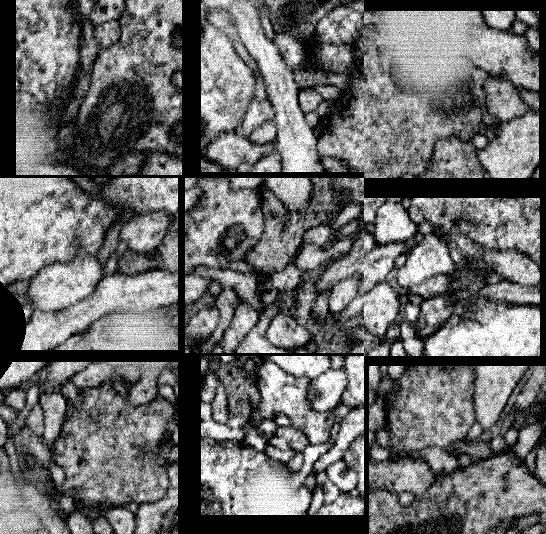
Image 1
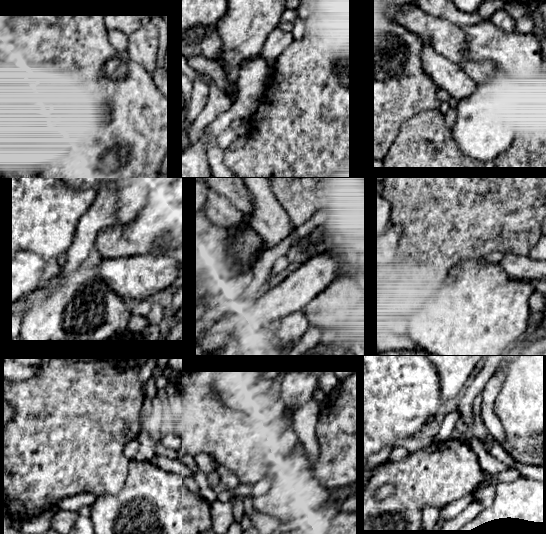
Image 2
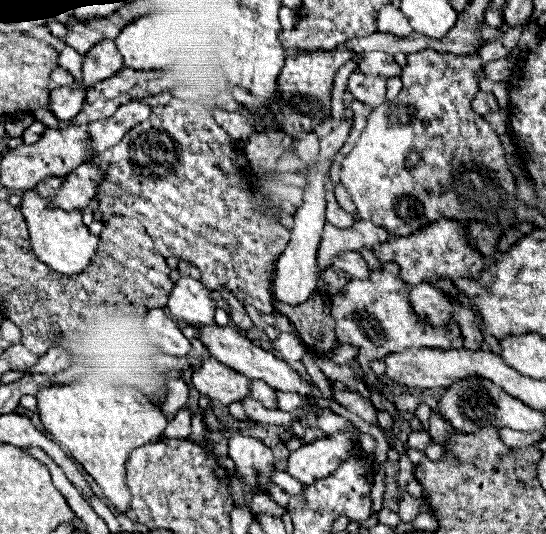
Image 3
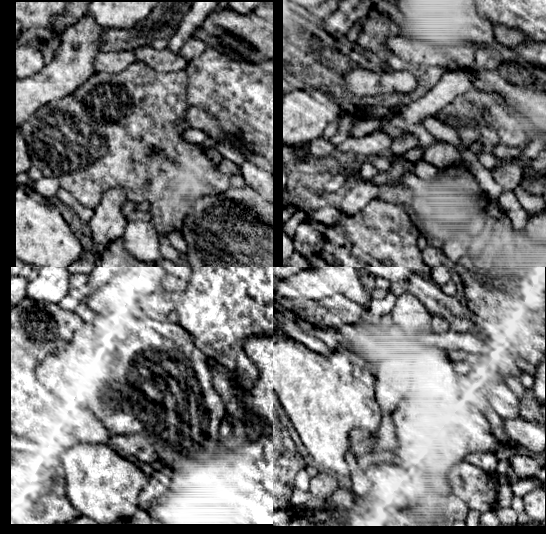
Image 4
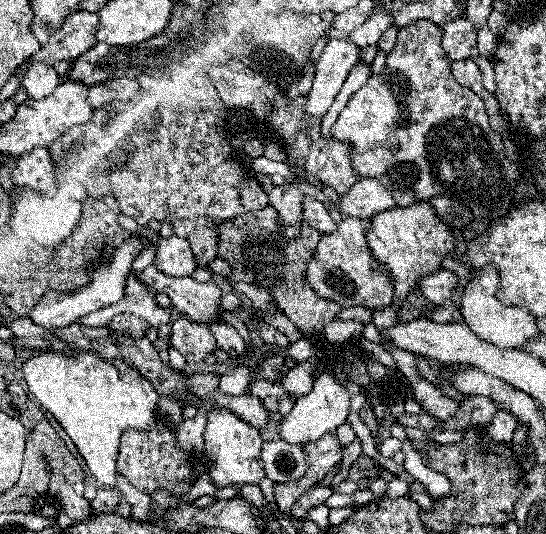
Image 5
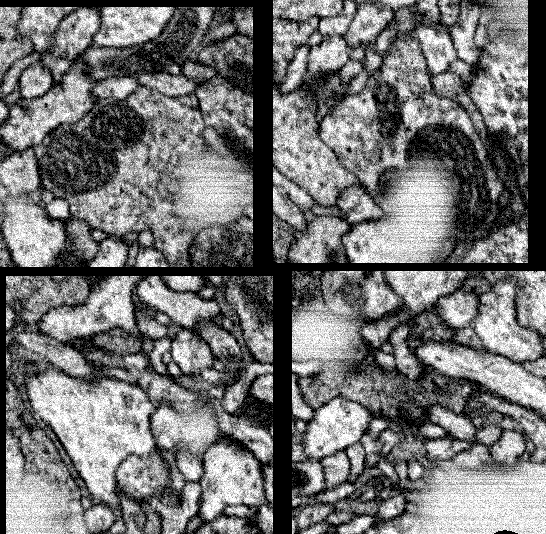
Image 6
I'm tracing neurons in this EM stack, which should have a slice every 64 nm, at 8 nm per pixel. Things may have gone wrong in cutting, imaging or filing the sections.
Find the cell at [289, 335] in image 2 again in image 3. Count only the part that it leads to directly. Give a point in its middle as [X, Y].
[266, 396]

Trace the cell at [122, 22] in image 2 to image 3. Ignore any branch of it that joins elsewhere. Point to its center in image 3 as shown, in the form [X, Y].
[383, 65]

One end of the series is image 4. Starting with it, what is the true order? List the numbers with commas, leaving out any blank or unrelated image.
4, 6, 5, 1, 3, 2

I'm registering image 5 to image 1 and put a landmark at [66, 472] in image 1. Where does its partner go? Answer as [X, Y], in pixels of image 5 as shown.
[516, 502]

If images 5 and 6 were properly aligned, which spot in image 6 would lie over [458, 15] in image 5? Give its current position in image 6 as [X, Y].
[444, 26]

